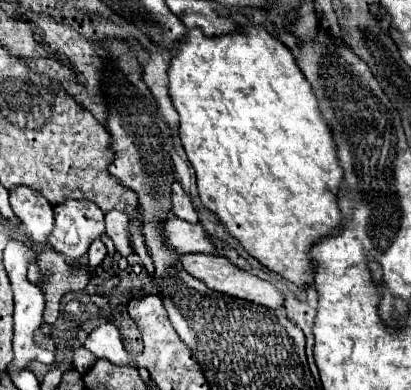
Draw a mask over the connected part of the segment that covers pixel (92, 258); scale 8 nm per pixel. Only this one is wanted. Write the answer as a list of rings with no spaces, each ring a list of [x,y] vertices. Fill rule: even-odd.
[[[97,239],[91,243],[87,255],[89,264],[96,267],[101,264],[105,255],[107,255],[106,246],[101,240]]]

